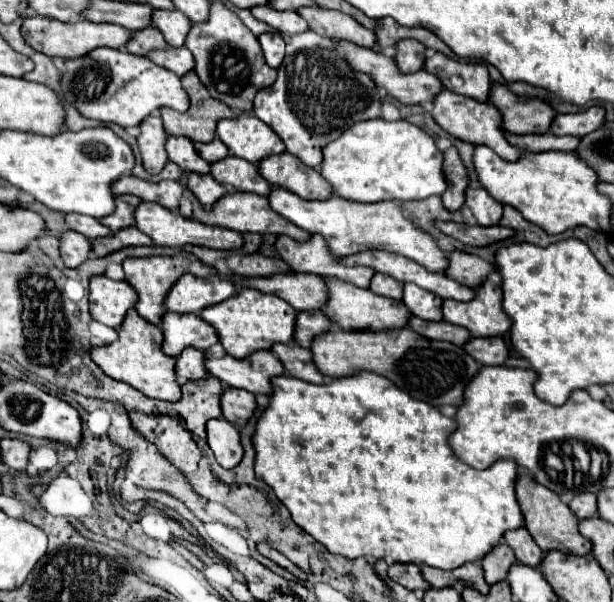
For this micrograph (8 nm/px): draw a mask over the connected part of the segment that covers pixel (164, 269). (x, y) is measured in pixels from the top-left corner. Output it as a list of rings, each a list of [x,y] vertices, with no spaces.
[[[180,251],[174,257],[166,257],[166,255],[154,255],[154,257],[128,257],[122,261],[124,267],[124,275],[126,281],[134,287],[134,291],[138,293],[138,301],[136,301],[136,311],[150,323],[160,323],[162,315],[164,315],[164,297],[168,293],[168,289],[174,285],[174,281],[178,277],[182,277],[184,273],[192,273],[196,277],[212,277],[218,271],[214,267],[204,265],[198,257],[194,257],[192,253]]]

